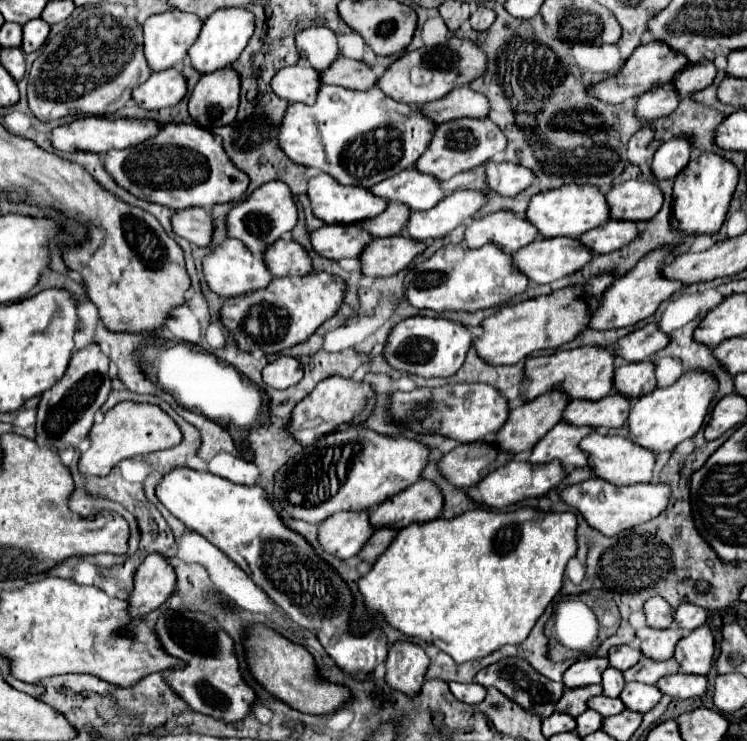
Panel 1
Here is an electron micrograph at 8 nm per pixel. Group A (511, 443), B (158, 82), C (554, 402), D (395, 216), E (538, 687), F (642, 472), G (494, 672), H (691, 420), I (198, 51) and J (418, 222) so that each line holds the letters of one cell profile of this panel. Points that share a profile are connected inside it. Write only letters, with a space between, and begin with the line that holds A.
A C
B
D
E G
F
H
I
J

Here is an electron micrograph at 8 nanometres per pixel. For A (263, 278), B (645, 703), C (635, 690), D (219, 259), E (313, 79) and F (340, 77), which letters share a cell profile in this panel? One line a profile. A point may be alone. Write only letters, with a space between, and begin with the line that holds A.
A D
B C
E
F

